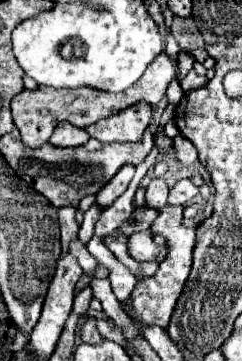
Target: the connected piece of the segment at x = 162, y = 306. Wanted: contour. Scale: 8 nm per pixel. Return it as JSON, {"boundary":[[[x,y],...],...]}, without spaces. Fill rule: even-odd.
{"boundary":[[[166,206],[160,216],[154,220],[152,230],[160,236],[166,238],[166,244],[170,248],[168,258],[160,264],[158,272],[150,278],[144,278],[132,292],[132,302],[134,302],[134,312],[140,316],[140,322],[144,324],[154,324],[154,326],[166,326],[170,322],[174,304],[184,288],[184,282],[190,274],[192,266],[192,248],[194,248],[194,228],[184,228],[182,226],[182,206]]]}

